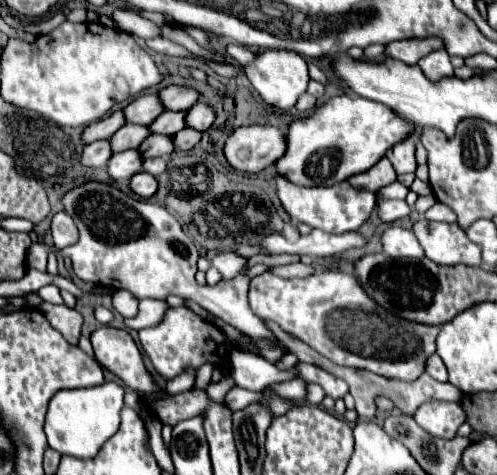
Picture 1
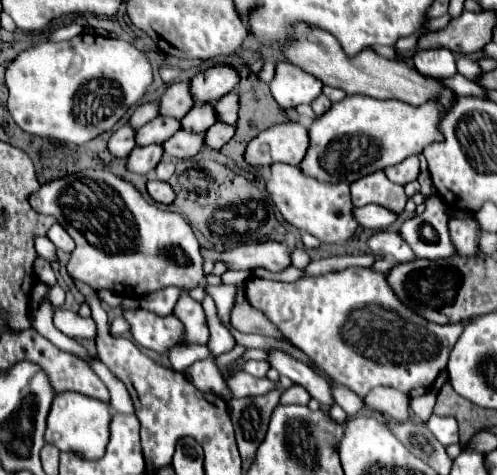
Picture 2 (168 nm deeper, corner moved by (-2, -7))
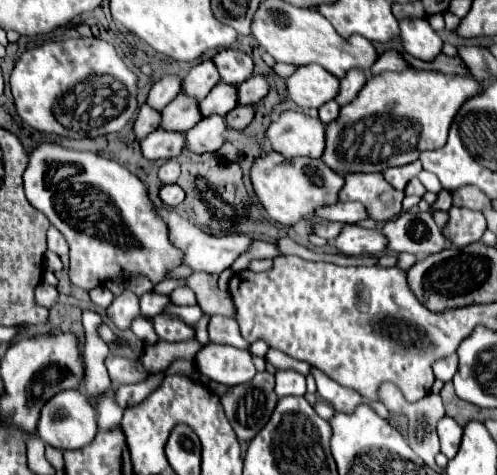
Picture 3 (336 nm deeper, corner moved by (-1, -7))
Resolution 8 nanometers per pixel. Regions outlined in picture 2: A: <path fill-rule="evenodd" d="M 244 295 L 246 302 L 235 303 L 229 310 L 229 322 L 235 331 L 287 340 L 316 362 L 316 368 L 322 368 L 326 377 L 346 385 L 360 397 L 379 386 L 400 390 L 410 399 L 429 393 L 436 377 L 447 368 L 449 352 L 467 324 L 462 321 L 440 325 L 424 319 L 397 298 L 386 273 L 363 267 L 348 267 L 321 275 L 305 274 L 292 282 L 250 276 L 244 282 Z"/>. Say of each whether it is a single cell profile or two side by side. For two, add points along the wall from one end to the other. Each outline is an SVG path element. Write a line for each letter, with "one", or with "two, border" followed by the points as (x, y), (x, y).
A: two, border (246, 302), (259, 310), (279, 330), (285, 339)

